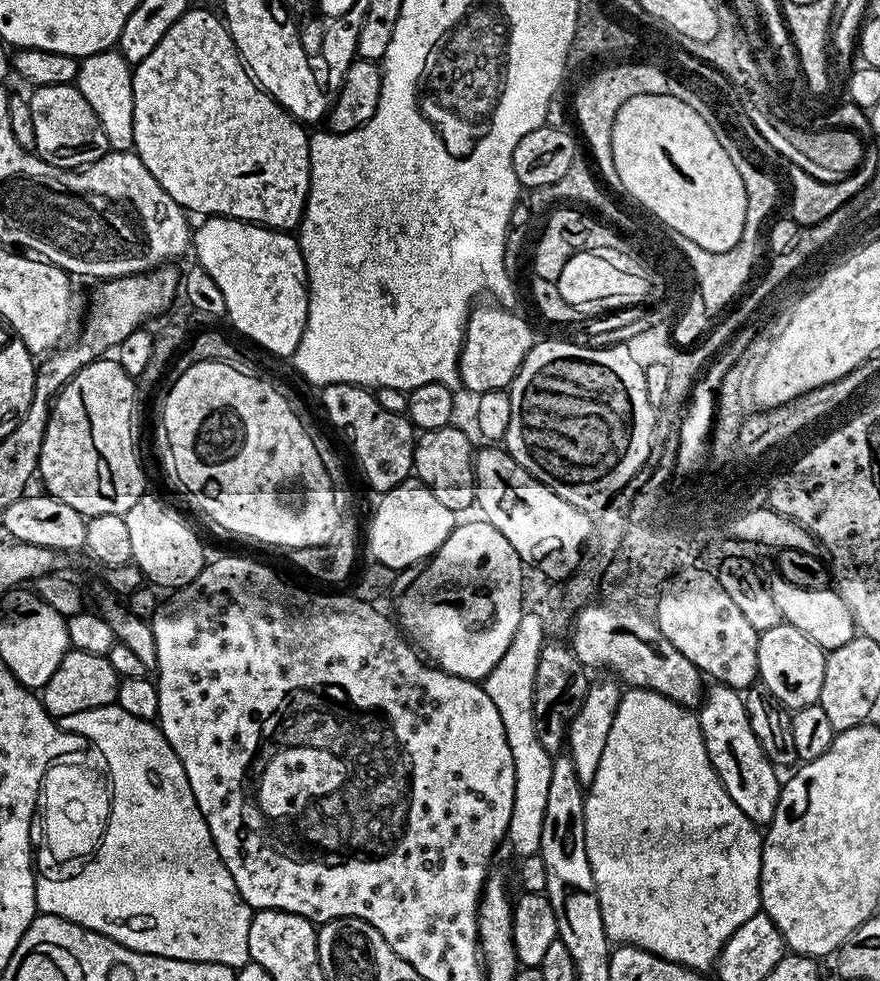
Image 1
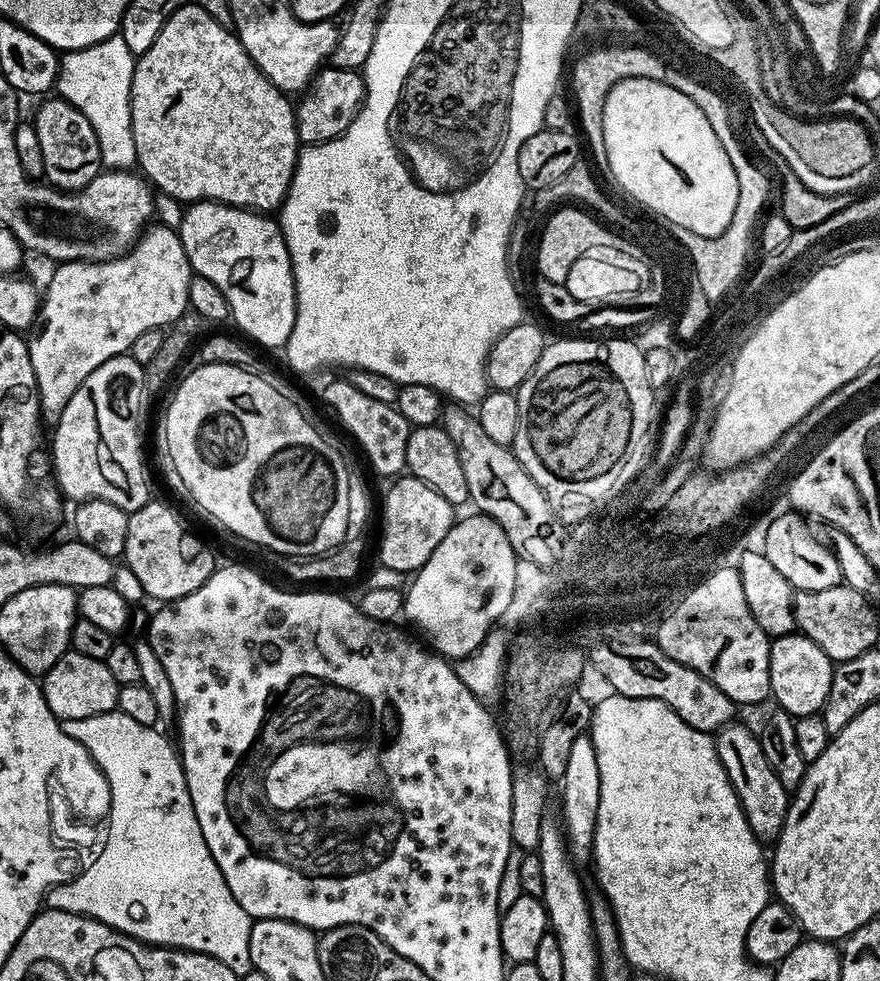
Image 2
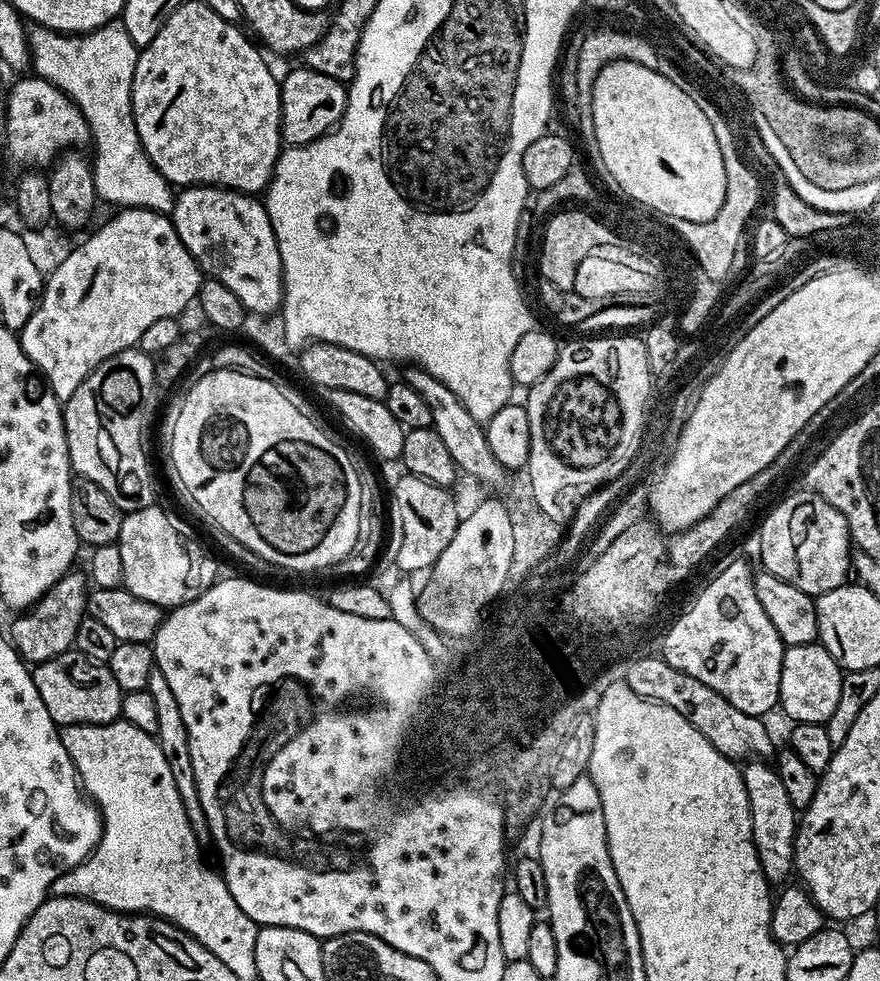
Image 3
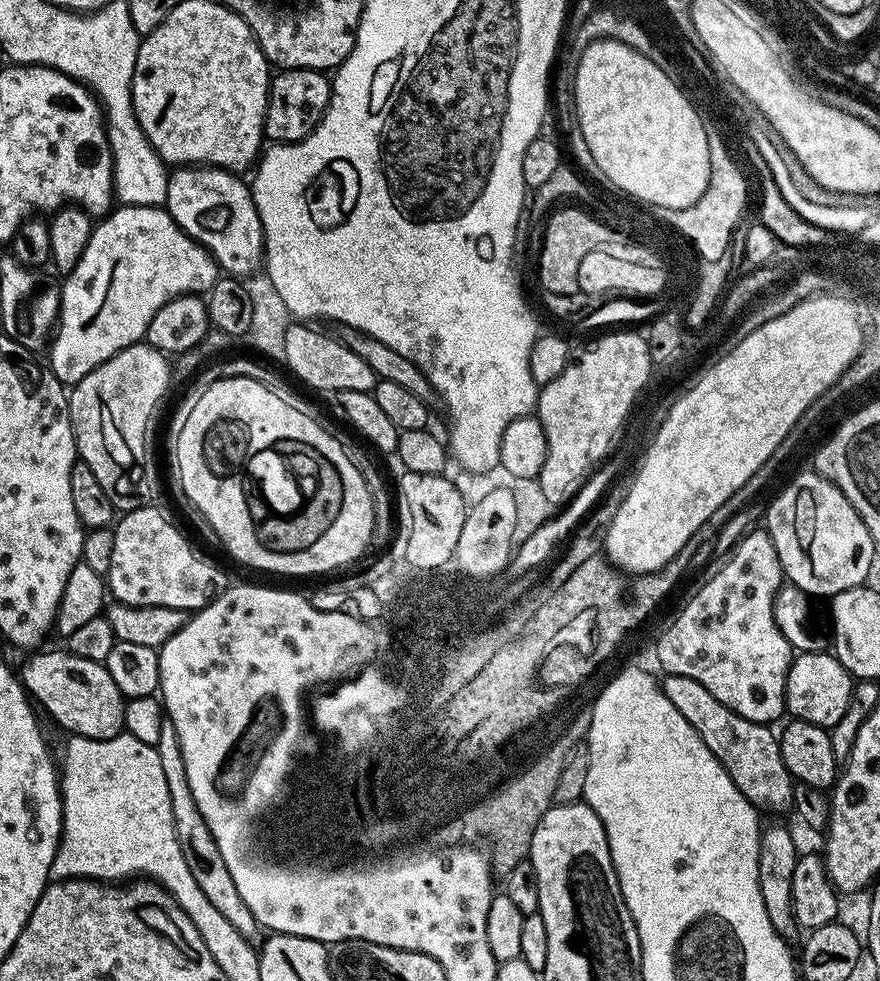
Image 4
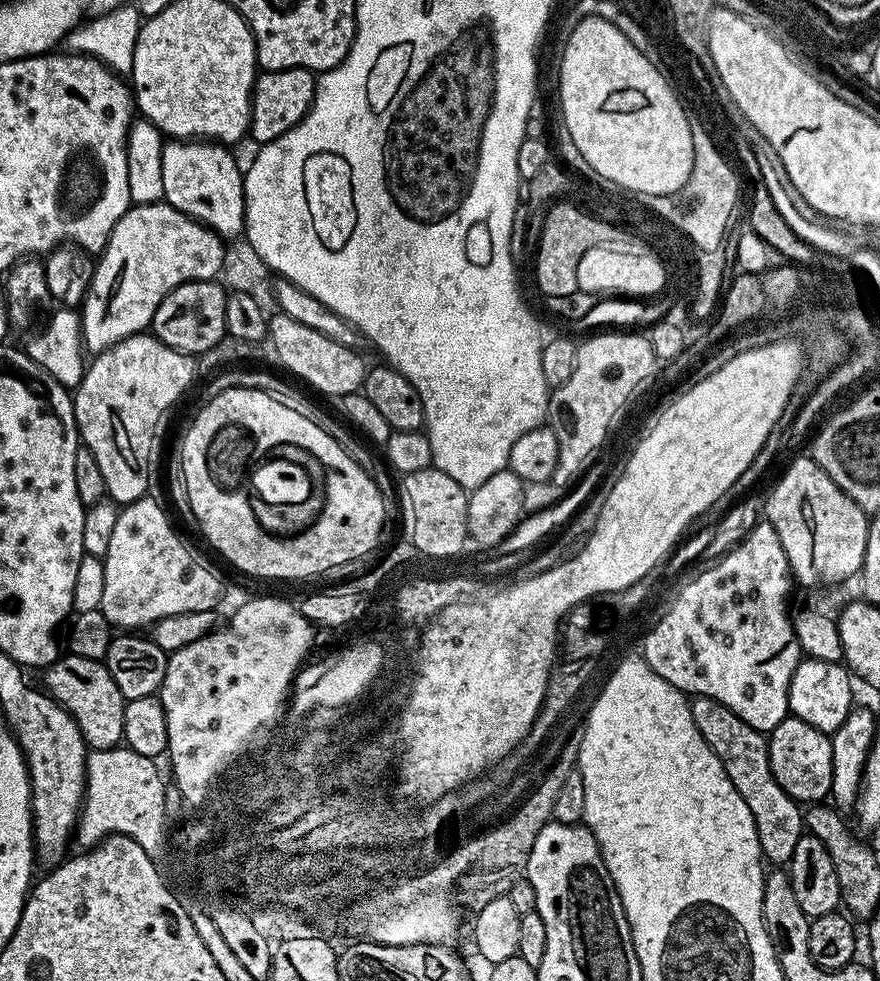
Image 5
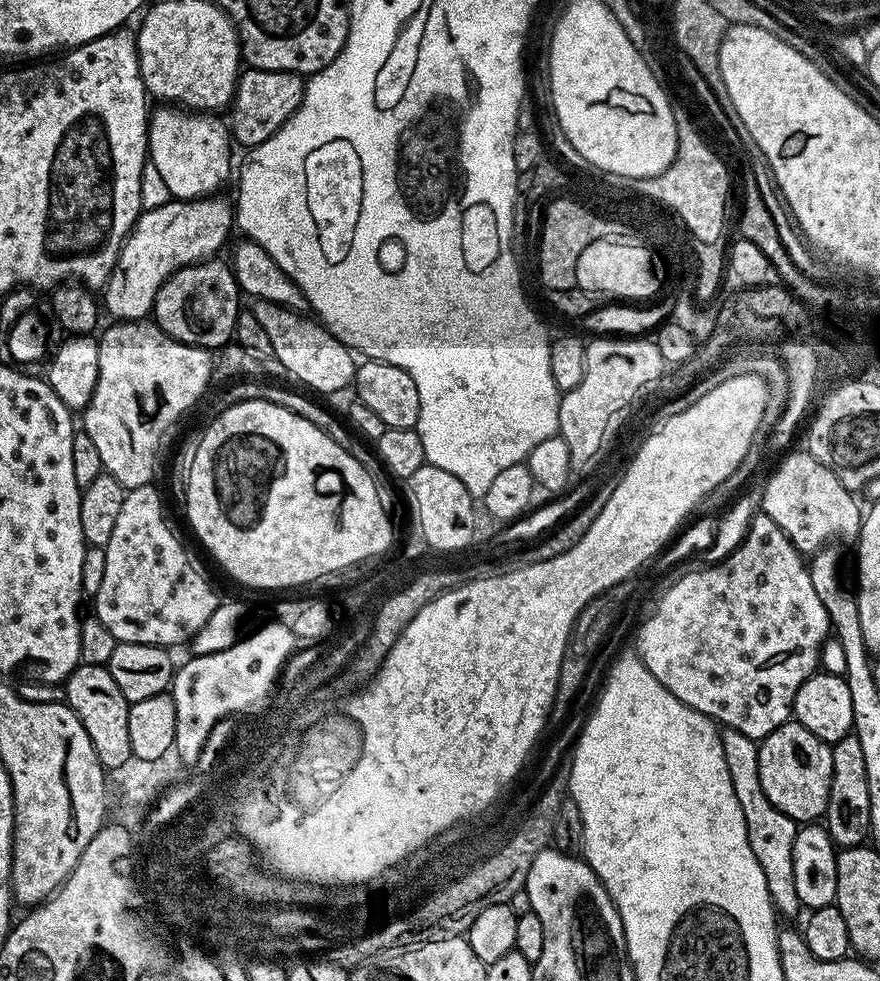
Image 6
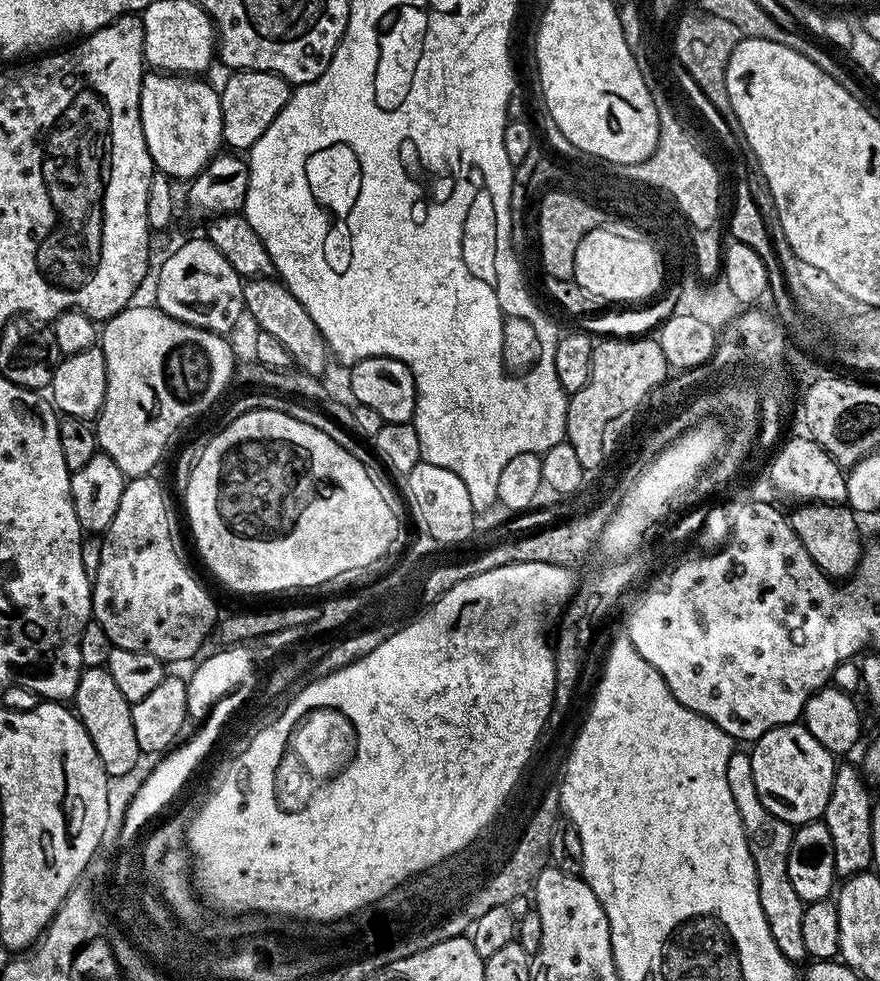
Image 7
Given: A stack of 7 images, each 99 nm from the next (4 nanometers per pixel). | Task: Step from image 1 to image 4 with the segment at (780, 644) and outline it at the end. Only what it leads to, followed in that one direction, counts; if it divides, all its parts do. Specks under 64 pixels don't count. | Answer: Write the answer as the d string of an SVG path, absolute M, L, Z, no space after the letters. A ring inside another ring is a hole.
M831 651L801 652L788 667L784 687L787 715L830 730L838 722L838 718L846 714L853 683L854 677L841 666Z

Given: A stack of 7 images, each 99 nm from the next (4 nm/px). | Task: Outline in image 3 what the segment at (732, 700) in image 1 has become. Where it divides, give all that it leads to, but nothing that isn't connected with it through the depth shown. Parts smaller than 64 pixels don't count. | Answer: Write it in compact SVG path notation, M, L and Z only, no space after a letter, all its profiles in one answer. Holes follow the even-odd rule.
M756 758L743 765L746 798L750 802L750 822L752 823L752 841L758 854L762 874L769 885L780 886L794 872L796 863L796 829L798 827L798 809L790 802L786 789L782 787L782 778L778 778L775 767L763 759Z

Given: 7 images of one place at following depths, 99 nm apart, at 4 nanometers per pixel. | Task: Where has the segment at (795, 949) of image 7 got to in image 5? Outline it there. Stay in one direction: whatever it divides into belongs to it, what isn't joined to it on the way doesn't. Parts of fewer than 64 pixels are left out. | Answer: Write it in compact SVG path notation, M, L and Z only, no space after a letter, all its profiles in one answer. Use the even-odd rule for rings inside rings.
M697 695L690 707L704 741L722 762L730 782L734 782L734 790L738 790L746 806L750 806L750 814L754 814L761 857L772 866L787 865L794 854L794 846L798 846L798 838L806 835L806 825L801 805L790 798L790 794L786 794L782 786L778 786L770 770L767 735L742 722L742 718L734 714L734 710L722 706L722 702L709 696Z

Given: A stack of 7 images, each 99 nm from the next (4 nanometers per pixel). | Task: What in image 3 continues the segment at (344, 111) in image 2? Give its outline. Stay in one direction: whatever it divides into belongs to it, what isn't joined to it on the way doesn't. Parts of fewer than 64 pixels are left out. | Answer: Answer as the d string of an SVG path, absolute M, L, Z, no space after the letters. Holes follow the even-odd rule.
M297 66L280 80L280 138L285 145L309 144L337 127L348 105L348 90L343 80L318 74L318 70Z

